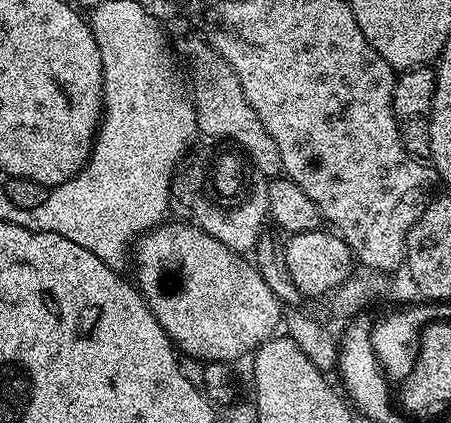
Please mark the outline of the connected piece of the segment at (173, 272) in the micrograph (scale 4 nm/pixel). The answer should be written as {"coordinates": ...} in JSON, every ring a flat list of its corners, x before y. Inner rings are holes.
{"coordinates":[[162,222,156,228,150,228,144,236,140,237,135,244,135,256,137,252,137,280,136,287,139,289,141,296,145,299,149,309,155,314,155,318,159,322,159,326,163,326,163,330,169,335,169,339,186,357,192,358,198,362,222,361,232,362,240,356,248,357,256,352,260,344,265,343,282,327,283,324,283,305,277,300,275,294,271,292,267,282,260,276,260,270,256,263,250,262,248,259,242,258,240,255,230,252,227,246,223,246,223,242,219,242,211,234,207,234,203,229,194,226,189,222]]}

